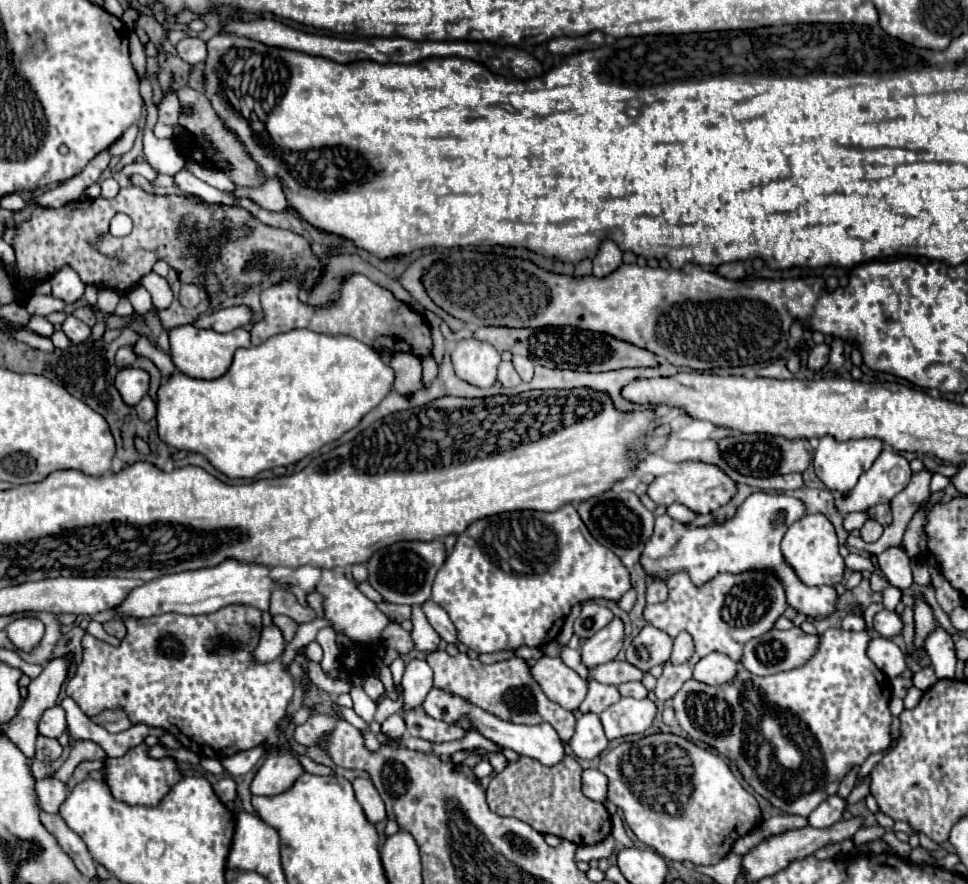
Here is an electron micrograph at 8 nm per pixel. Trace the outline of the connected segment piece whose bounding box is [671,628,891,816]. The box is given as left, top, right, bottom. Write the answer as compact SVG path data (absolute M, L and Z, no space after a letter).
M831 628L821 634L819 650L807 666L773 676L755 676L739 668L731 682L719 686L691 678L671 698L677 722L693 742L703 742L735 762L745 782L775 808L785 814L809 816L827 794L837 792L839 782L853 766L863 764L869 754L885 750L891 742L891 686L889 678L867 658L869 640L871 636L865 630L847 632Z

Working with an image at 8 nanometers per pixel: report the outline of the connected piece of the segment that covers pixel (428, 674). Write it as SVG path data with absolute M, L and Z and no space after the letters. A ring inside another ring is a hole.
M411 660L405 666L403 674L403 706L419 708L419 702L427 696L427 690L433 686L433 670L427 664L427 660Z

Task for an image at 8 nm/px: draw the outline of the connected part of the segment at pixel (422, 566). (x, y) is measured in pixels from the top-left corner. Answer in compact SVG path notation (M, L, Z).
M441 540L395 542L387 548L373 552L373 556L367 560L369 572L367 582L383 596L385 602L421 606L431 598L431 584L443 562L445 562L445 546Z

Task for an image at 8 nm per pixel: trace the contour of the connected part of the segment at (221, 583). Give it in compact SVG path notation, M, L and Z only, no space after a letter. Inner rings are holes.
M235 558L225 560L219 566L191 570L191 572L177 572L167 574L157 580L135 588L127 600L117 606L117 618L127 618L135 614L135 618L165 614L165 612L179 612L179 614L211 614L231 604L245 604L259 610L269 610L269 598L277 582L269 576L269 566L265 564L245 564Z

